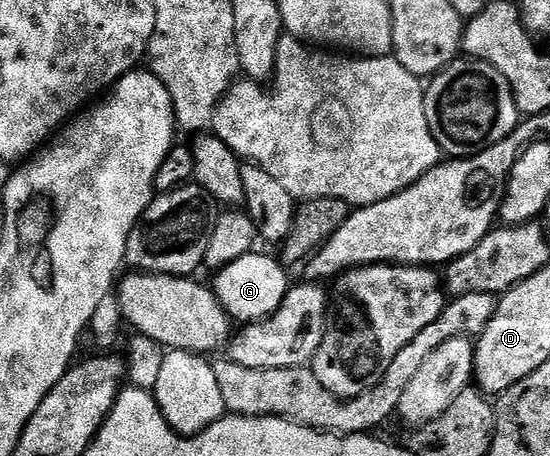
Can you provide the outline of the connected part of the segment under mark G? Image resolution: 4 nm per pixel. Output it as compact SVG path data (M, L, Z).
M252 250L248 256L237 258L237 262L229 262L229 266L218 269L214 273L213 291L221 306L240 325L252 324L255 320L264 320L272 316L287 297L289 281L288 269L278 259L275 260L265 253Z

